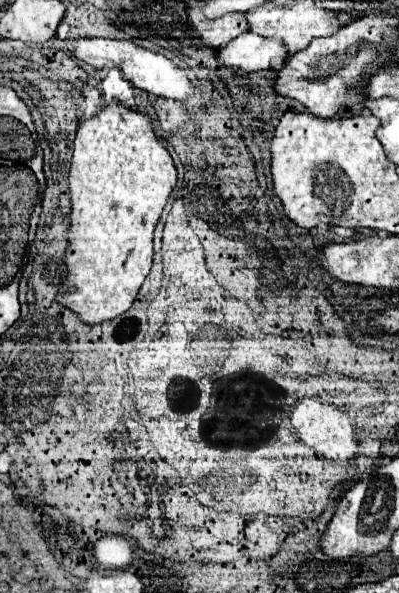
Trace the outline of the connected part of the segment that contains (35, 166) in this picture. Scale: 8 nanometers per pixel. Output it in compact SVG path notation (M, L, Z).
M38 146L38 150L36 150L34 158L30 158L28 162L24 162L24 166L28 166L33 171L37 179L45 179L43 172L43 159L44 154L42 148Z

